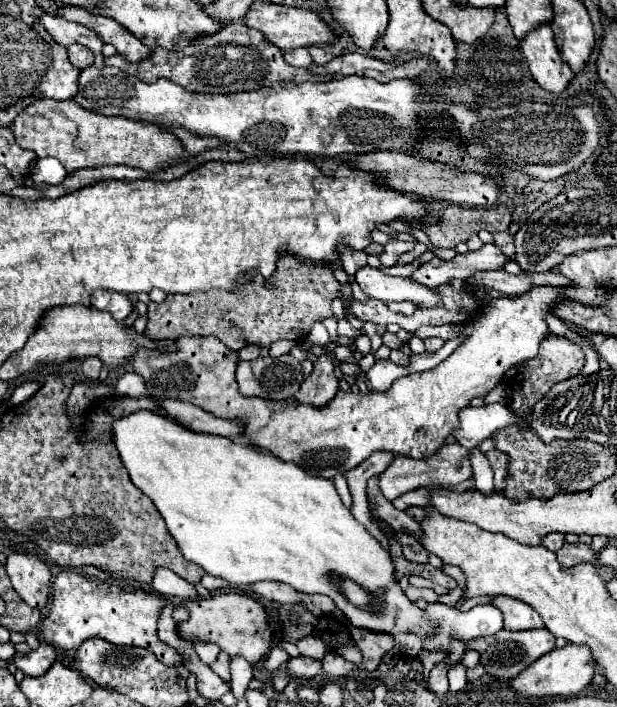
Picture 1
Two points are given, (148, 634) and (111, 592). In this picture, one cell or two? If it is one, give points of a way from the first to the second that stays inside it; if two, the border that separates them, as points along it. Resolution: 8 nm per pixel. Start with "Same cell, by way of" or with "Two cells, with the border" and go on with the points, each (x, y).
Same cell, by way of (150, 632)

